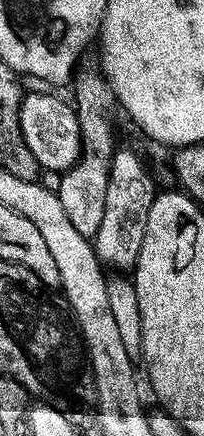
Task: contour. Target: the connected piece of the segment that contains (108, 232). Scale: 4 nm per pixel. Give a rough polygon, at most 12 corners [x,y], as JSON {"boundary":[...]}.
{"boundary":[[132,149],[110,165],[94,239],[105,266],[138,265],[155,176]]}

